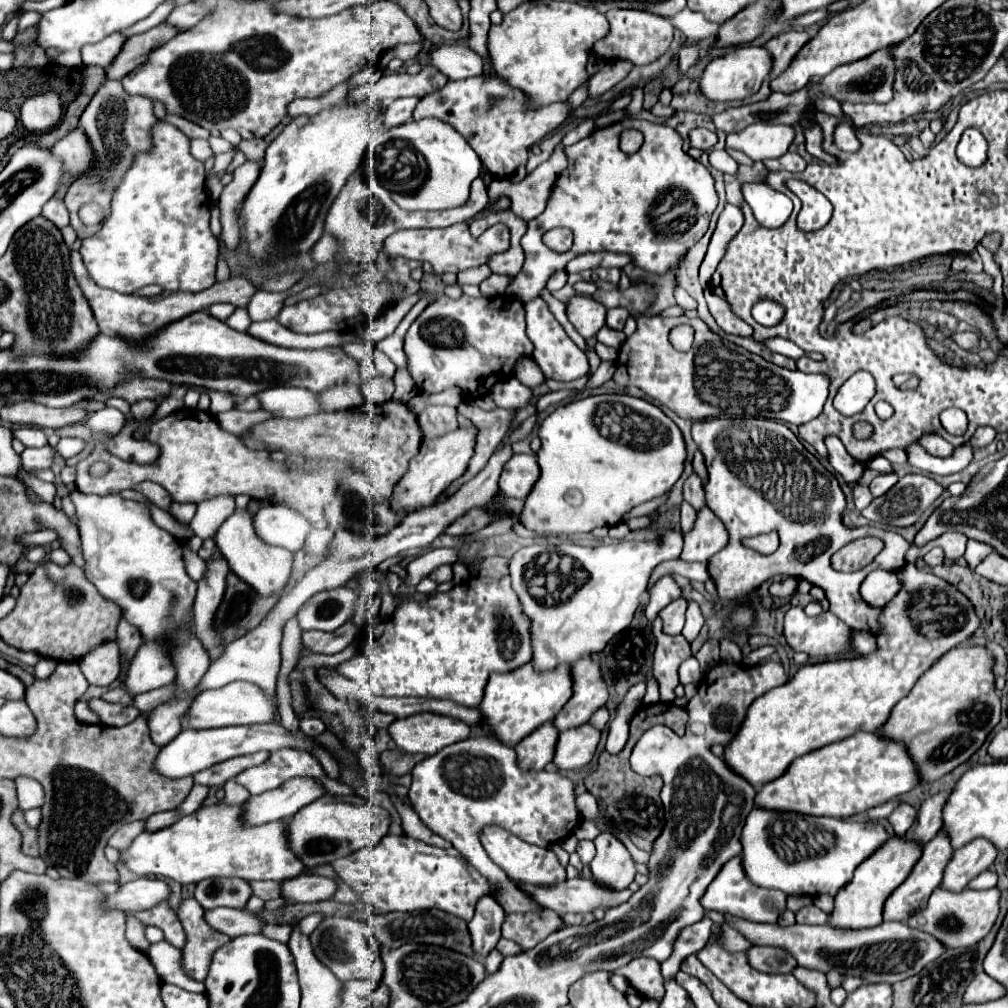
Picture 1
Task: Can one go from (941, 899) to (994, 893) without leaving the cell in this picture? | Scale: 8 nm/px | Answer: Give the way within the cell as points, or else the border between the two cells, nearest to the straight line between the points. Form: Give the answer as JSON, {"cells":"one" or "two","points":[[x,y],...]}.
{"cells":"one","points":[[967,896]]}

